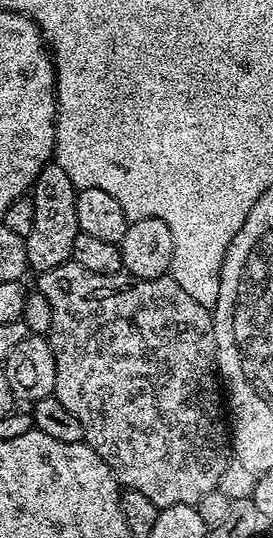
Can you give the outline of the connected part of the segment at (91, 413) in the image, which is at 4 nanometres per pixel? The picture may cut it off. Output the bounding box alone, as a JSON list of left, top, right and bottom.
[35,260,230,510]

